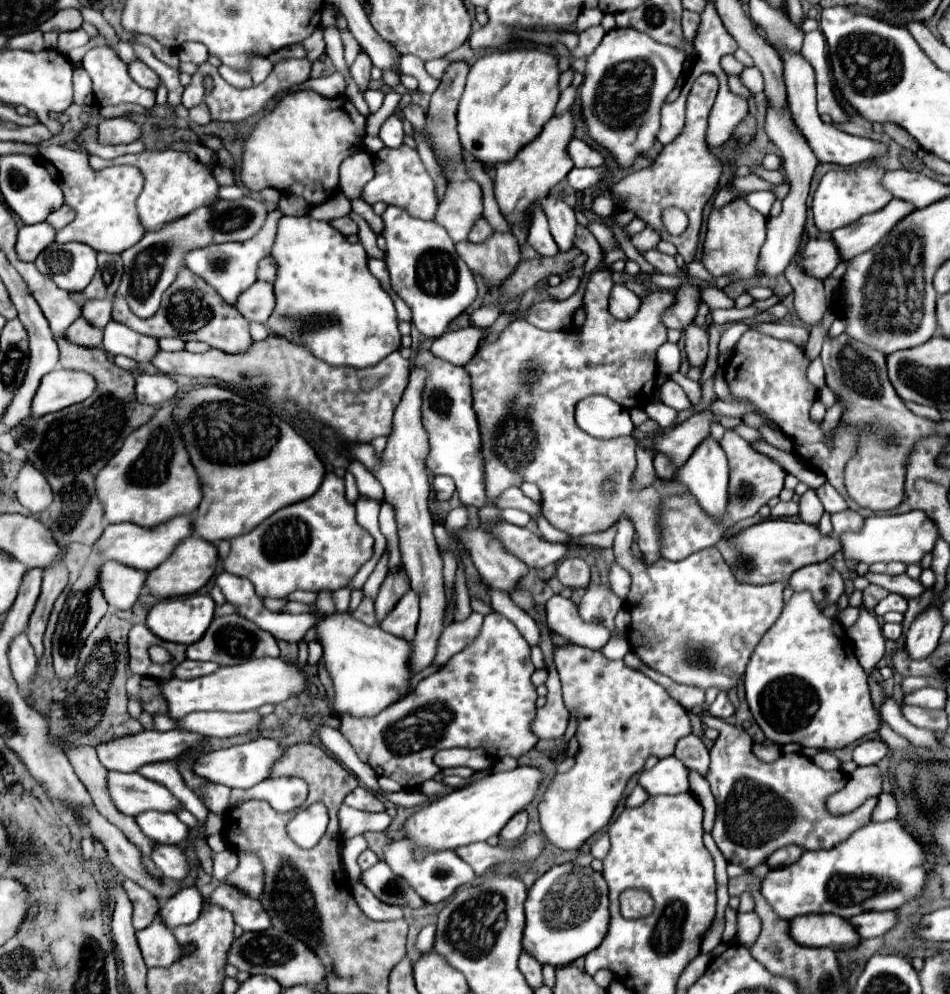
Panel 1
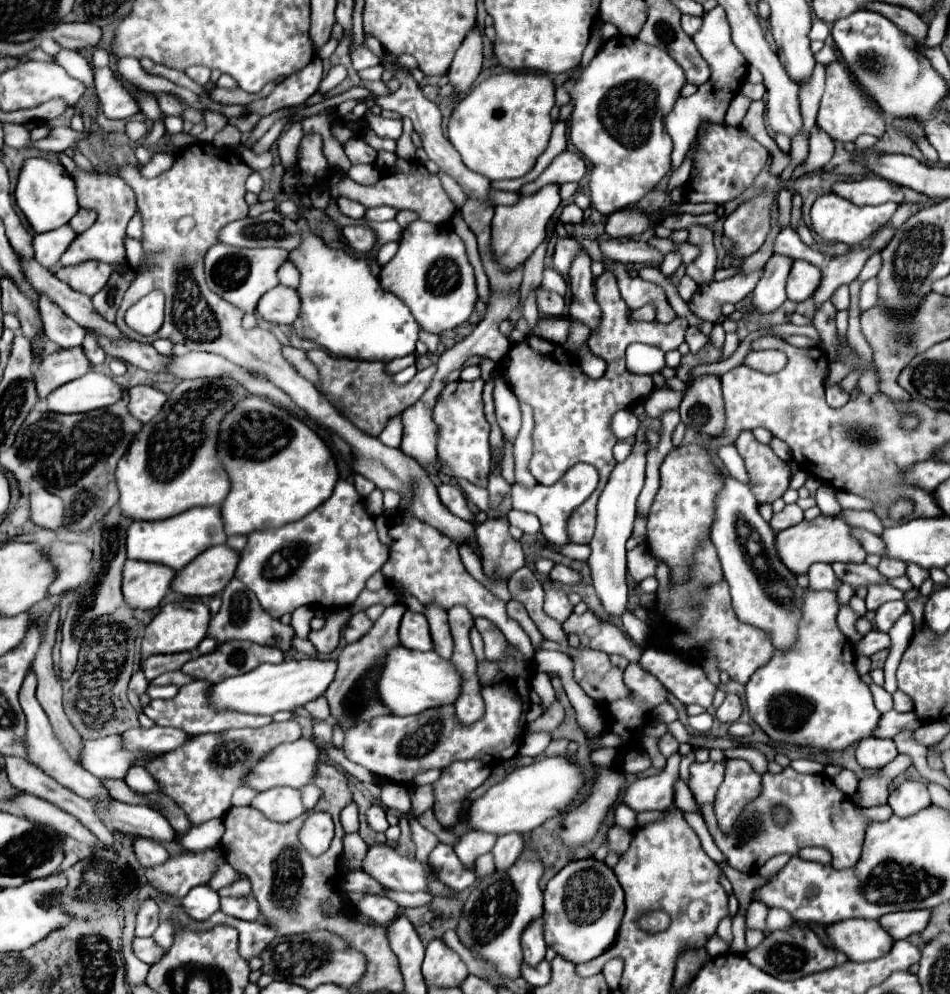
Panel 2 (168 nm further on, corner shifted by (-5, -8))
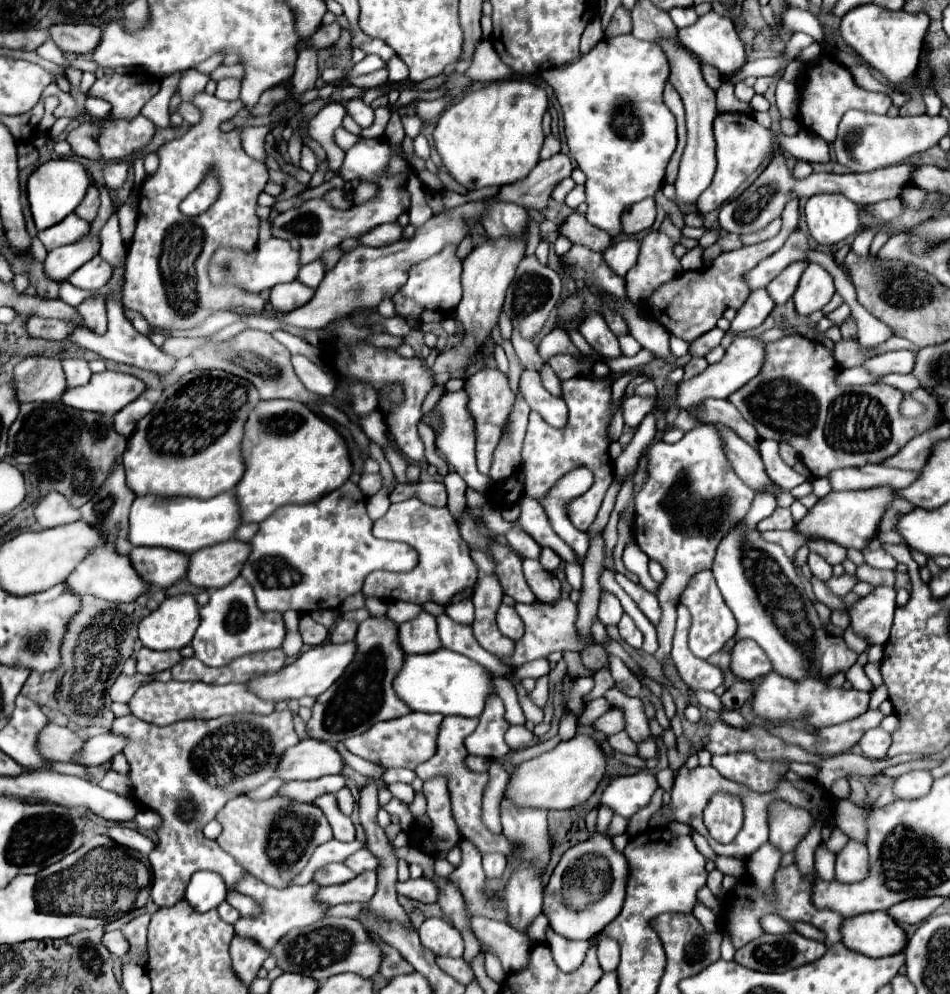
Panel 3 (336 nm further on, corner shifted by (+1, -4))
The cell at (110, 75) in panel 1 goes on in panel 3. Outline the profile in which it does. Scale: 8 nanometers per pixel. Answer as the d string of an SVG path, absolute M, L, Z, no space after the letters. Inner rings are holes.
M87 98L87 102L85 102L85 112L103 120L103 118L109 116L111 104L105 102L105 100L101 100L101 98Z

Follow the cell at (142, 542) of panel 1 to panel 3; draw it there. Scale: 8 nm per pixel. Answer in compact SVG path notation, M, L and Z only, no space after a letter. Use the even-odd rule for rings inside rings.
M219 494L209 500L199 498L135 498L129 515L129 542L133 546L161 546L169 550L177 550L181 554L193 554L205 546L225 542L233 536L239 526L239 506L235 502L235 494Z

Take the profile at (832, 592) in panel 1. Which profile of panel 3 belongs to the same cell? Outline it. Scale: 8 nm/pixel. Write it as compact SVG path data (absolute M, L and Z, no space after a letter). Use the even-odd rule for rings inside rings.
M811 552L809 554L809 568L811 568L811 574L815 576L815 578L819 578L819 580L823 580L823 582L827 582L831 576L833 576L833 566L831 564L827 564L819 554L815 554L815 552Z

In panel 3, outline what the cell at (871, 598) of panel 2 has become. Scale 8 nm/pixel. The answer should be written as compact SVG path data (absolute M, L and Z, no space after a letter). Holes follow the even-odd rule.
M867 564L857 568L857 578L861 582L871 584L873 588L877 588L877 586L893 588L895 586L895 572L891 572L891 570L875 570L875 568L867 566Z

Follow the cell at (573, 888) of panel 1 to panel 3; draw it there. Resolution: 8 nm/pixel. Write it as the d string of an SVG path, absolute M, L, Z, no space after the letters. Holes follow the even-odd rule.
M595 834L595 838L589 838L589 842L573 846L563 854L543 890L543 914L549 918L549 926L567 940L589 940L591 936L597 936L621 912L627 874L629 874L627 860L623 858L621 852L615 852L613 844L609 846L609 838Z

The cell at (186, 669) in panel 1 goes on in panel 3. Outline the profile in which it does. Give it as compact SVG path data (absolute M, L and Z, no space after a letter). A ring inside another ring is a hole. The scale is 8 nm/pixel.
M135 674L135 676L119 676L117 682L111 686L109 694L111 694L111 700L113 702L123 702L127 704L131 700L131 696L143 686L143 684L149 684L153 682L155 676L145 676L145 674Z

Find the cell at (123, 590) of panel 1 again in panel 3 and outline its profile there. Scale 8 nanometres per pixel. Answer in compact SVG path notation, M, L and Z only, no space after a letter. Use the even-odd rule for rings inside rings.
M133 548L131 564L139 578L151 588L169 588L187 572L187 554L177 554L175 550L163 550L163 548Z

